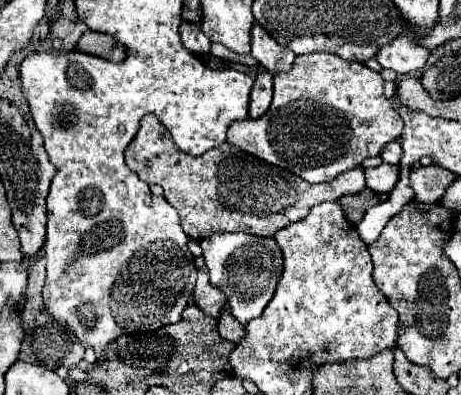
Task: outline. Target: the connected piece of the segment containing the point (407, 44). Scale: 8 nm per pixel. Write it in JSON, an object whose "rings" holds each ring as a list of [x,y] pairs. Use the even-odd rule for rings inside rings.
{"rings":[[[406,34],[406,38],[396,38],[388,46],[380,48],[376,60],[382,68],[388,68],[396,74],[408,74],[420,70],[428,56],[430,52],[416,44],[416,34]]]}

